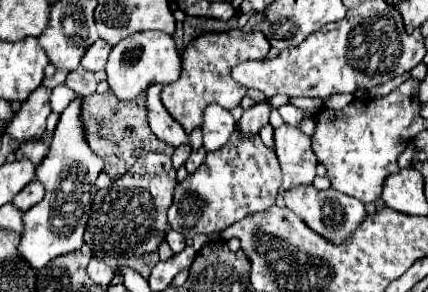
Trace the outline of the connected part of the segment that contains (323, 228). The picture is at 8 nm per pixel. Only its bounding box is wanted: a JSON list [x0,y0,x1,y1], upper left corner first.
[285,185,367,245]

